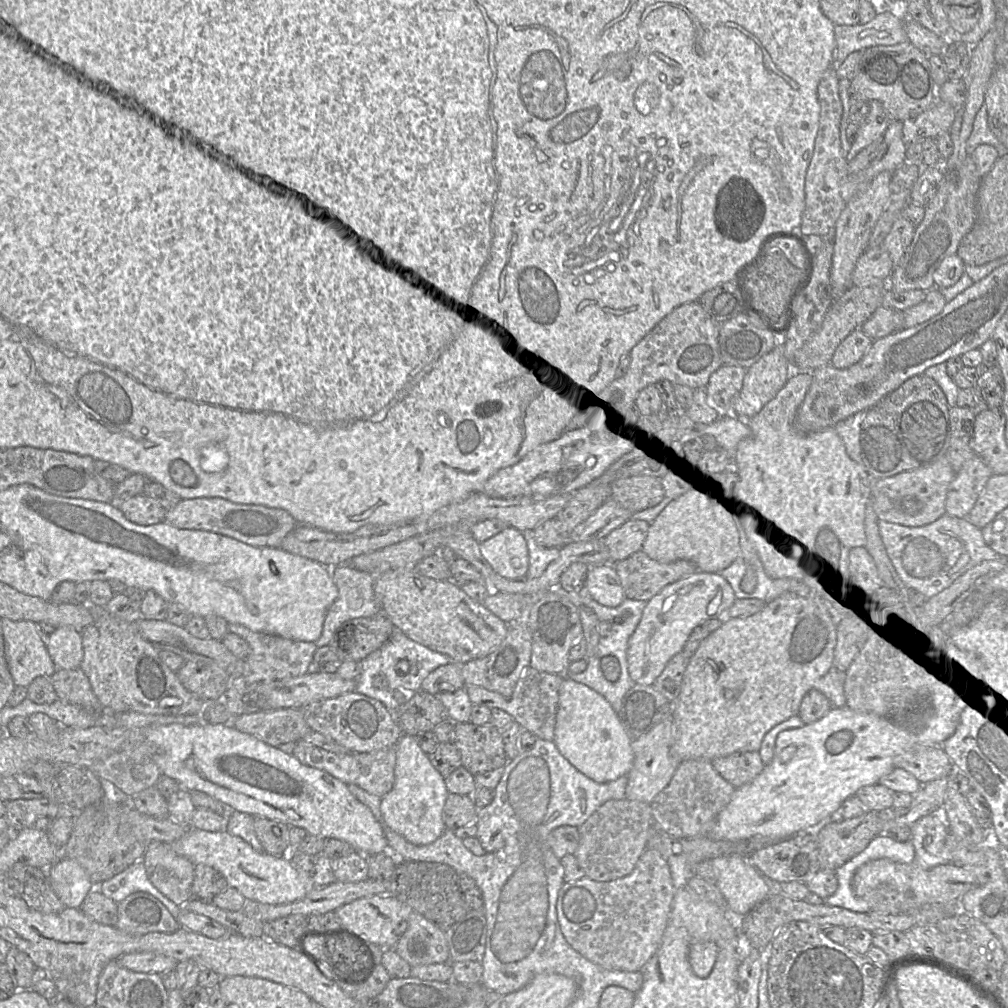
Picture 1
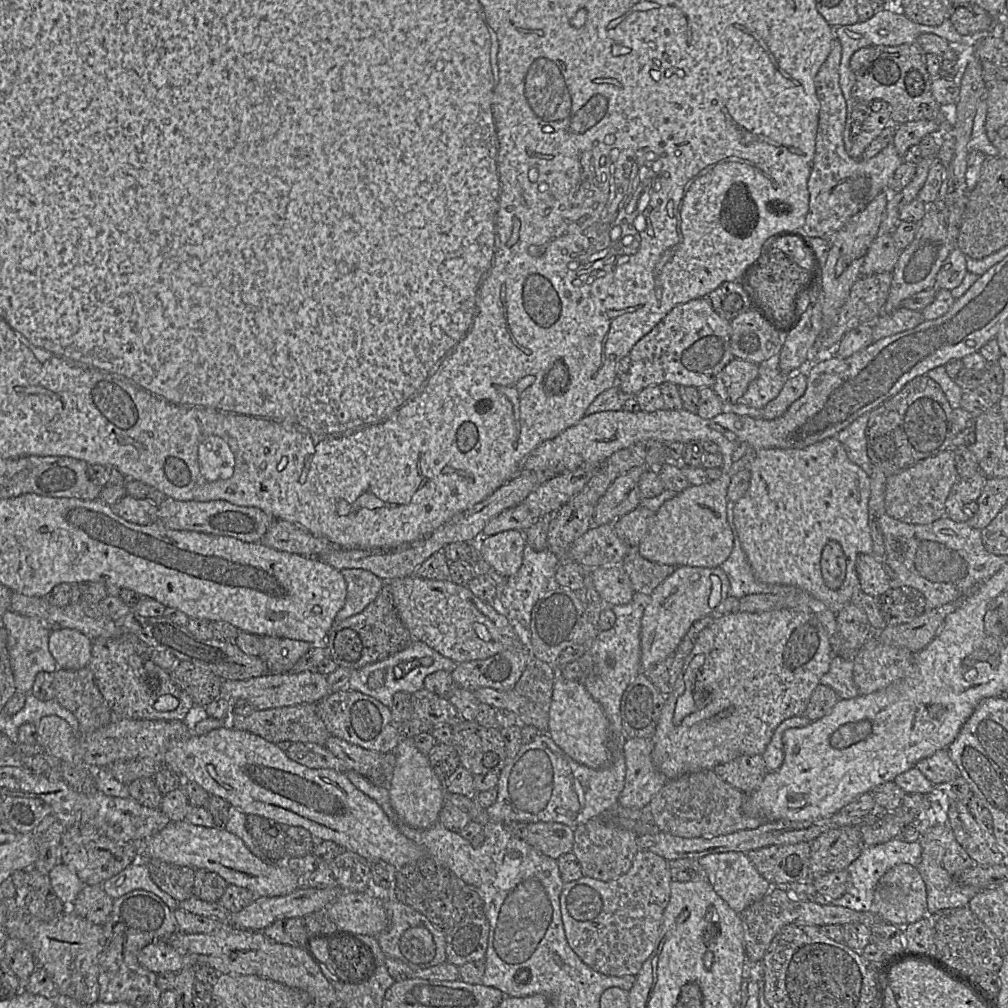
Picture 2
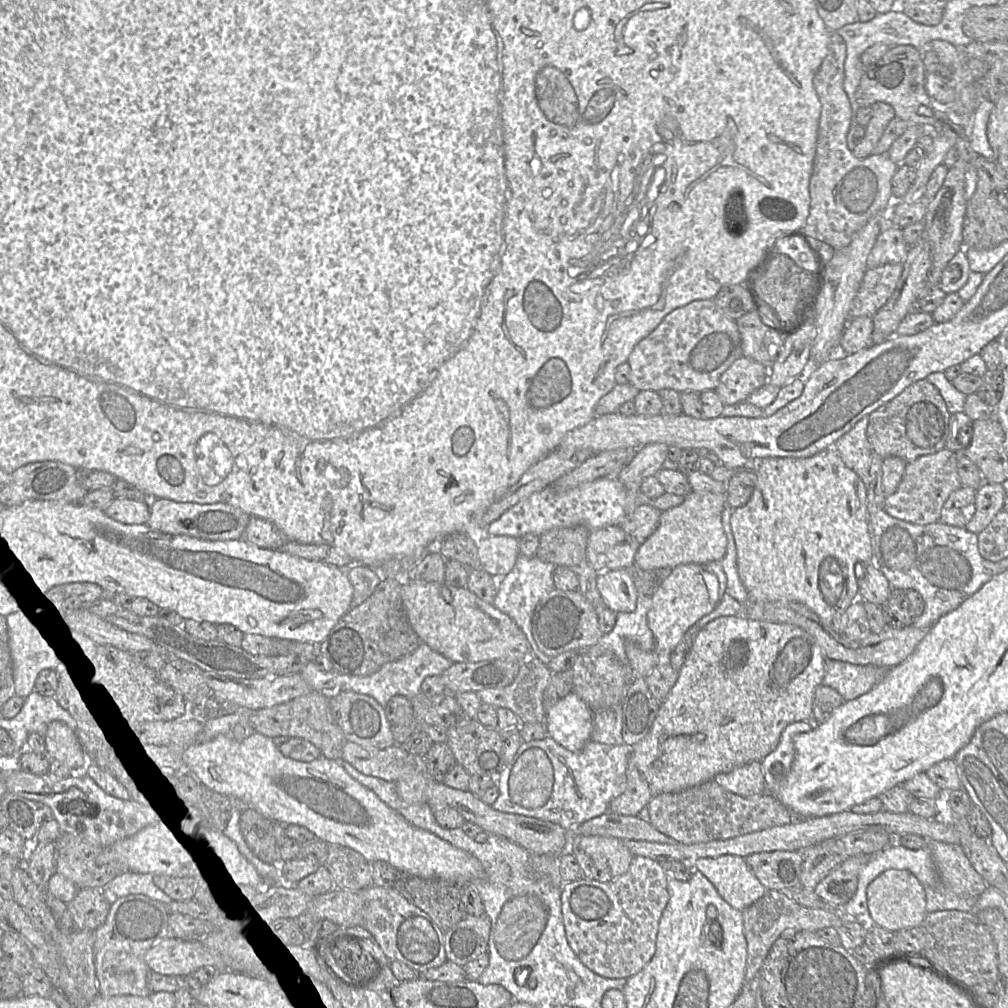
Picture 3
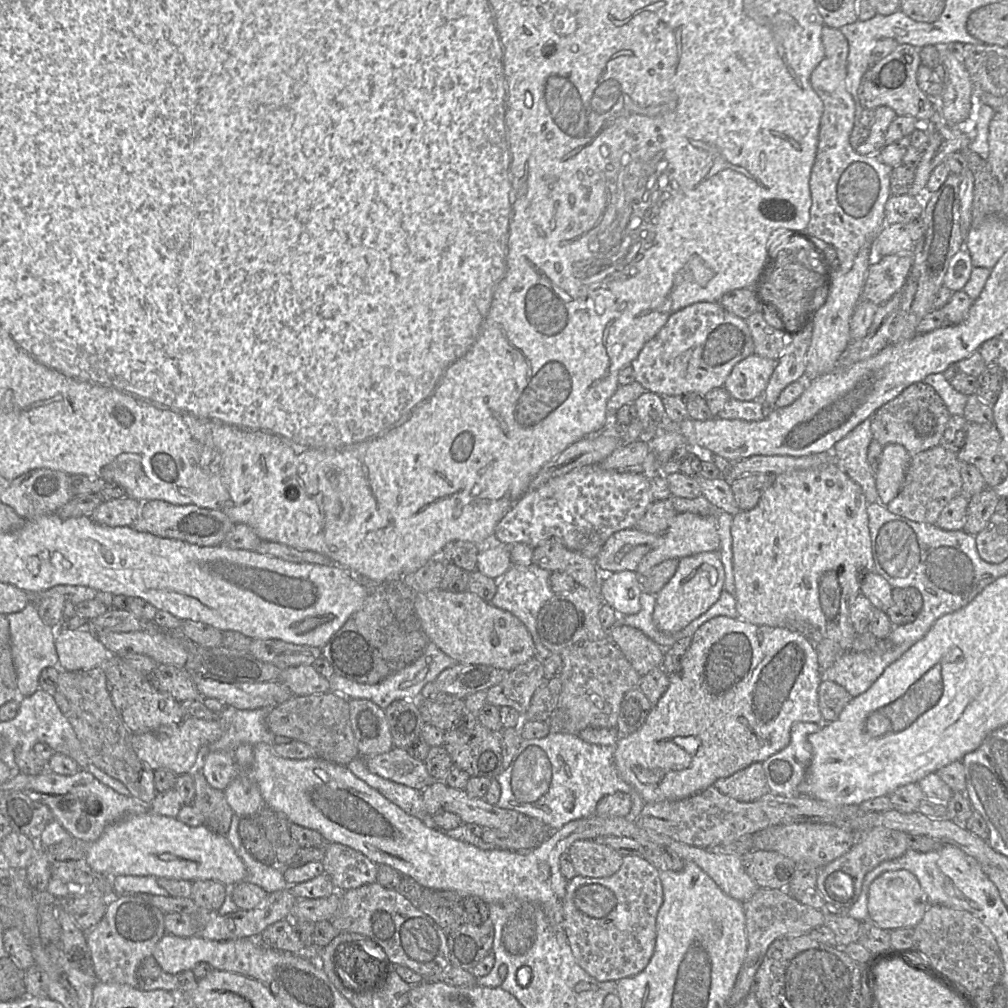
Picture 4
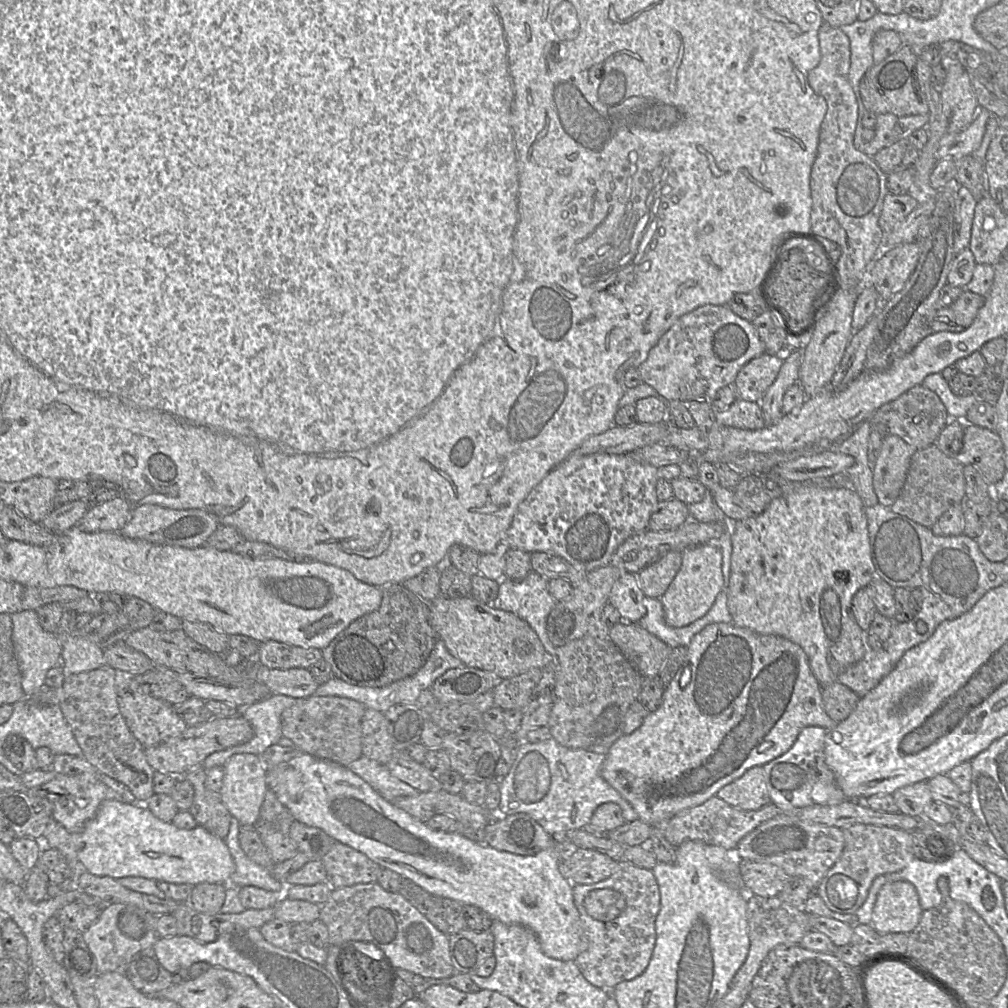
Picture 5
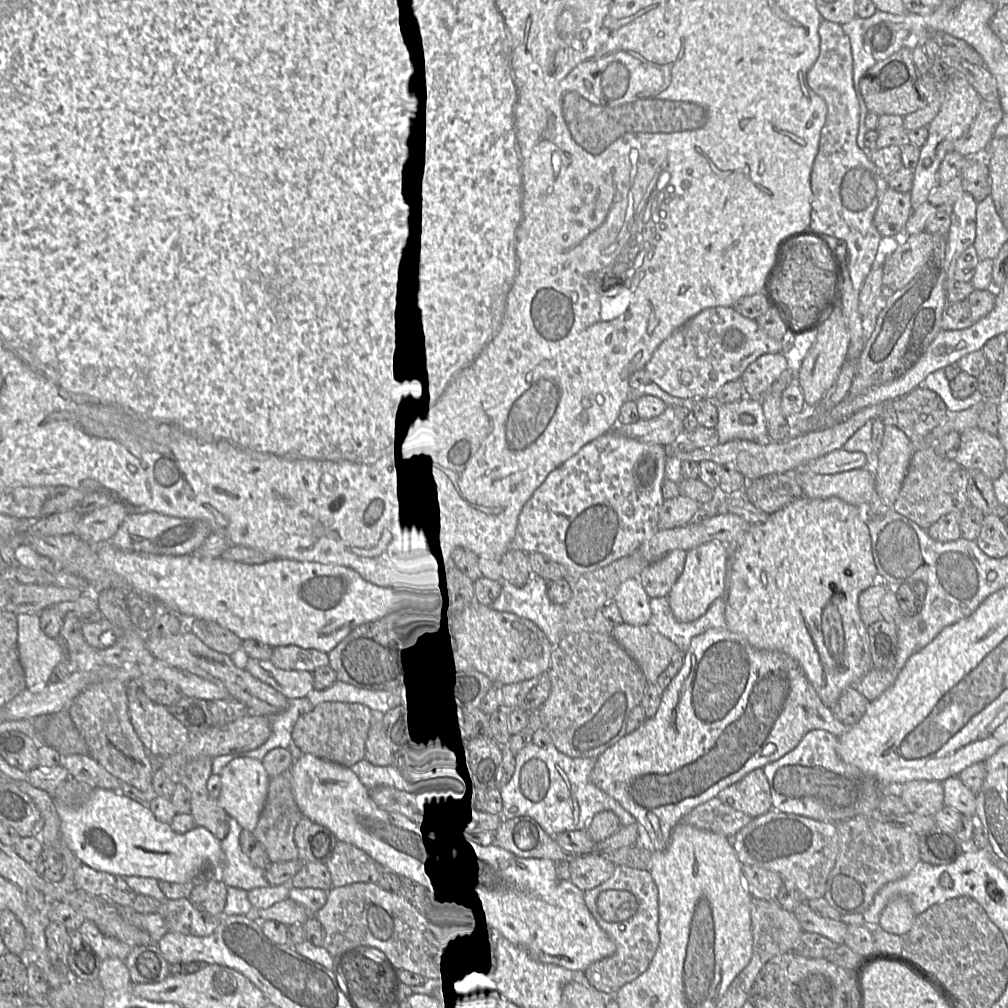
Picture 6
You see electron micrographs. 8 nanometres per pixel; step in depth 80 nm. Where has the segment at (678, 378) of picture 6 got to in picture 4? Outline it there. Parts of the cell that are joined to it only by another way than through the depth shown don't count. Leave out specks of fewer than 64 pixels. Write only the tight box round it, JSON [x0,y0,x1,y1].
[630,302,754,396]

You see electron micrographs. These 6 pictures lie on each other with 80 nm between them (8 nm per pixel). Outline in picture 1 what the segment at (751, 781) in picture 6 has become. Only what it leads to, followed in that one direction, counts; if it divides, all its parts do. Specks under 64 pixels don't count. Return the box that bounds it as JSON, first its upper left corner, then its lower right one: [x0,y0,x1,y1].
[710,751,765,788]

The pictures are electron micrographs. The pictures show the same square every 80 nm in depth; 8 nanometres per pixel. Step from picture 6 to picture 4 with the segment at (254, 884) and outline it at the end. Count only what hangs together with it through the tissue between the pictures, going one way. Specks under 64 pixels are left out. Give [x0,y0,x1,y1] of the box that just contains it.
[225,813,288,893]

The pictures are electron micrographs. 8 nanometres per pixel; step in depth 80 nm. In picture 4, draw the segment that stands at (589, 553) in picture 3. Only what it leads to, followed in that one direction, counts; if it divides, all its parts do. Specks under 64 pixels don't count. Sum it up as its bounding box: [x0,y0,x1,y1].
[595,528,662,574]

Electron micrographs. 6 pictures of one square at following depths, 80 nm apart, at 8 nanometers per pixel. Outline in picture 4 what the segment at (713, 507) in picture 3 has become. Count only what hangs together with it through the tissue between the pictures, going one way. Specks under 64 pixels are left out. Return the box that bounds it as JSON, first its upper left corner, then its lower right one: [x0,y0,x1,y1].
[635,512,720,577]

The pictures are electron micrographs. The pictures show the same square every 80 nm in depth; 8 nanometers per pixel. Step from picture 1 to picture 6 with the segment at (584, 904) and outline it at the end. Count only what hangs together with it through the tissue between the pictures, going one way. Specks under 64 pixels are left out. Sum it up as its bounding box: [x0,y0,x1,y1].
[584,865,659,996]

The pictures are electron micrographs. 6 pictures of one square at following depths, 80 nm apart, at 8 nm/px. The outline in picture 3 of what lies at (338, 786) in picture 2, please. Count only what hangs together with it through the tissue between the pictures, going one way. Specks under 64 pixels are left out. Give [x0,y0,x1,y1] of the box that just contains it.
[183,732,484,884]

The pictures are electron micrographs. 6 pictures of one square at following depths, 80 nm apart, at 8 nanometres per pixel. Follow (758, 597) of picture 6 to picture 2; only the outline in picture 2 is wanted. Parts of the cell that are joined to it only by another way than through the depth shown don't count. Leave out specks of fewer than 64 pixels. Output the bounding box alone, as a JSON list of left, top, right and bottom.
[733,437,872,613]

